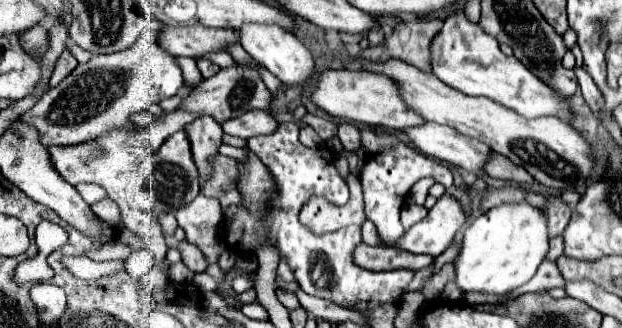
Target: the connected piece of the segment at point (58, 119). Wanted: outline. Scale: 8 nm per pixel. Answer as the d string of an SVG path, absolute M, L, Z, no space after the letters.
M152 22L126 52L96 54L86 64L78 64L66 80L50 88L22 116L22 122L34 124L46 146L76 146L102 138L110 130L128 128L132 124L132 114L148 110L154 102L176 96L184 86L182 70L174 62L174 56L158 48L158 28L162 28L162 24Z

